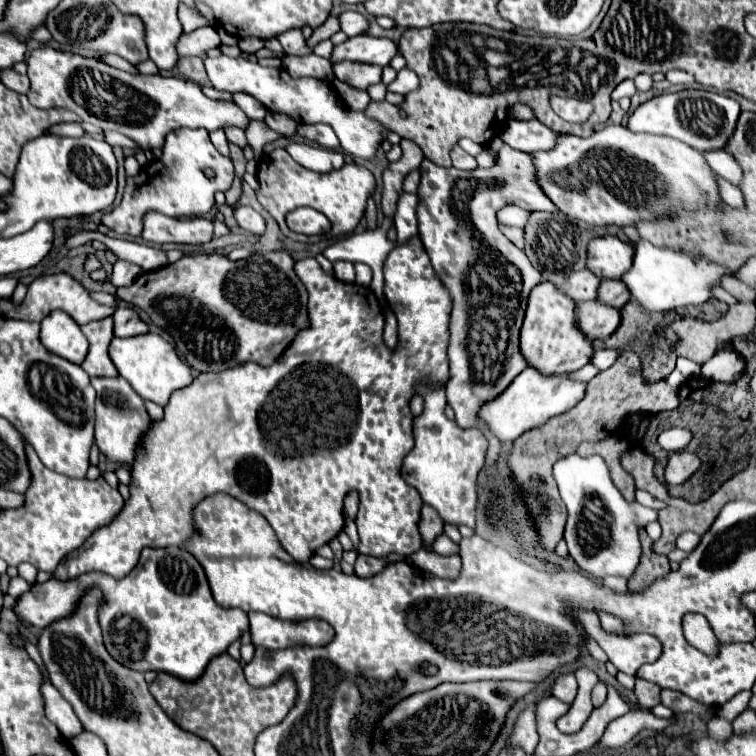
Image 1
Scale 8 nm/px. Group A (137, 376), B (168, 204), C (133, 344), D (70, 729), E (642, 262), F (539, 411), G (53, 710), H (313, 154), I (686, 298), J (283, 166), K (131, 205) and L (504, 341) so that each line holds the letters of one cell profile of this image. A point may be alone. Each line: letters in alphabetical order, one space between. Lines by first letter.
A C
B K
D G
E I
F
H
J
L

